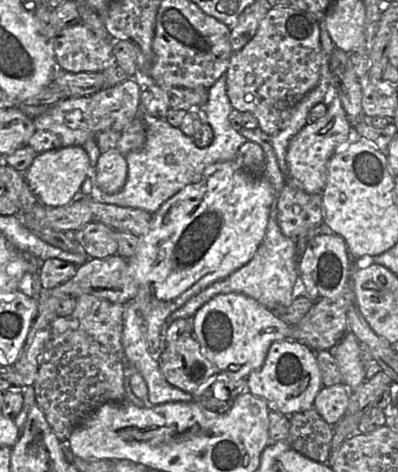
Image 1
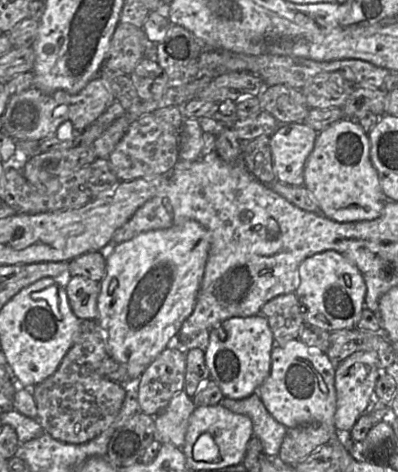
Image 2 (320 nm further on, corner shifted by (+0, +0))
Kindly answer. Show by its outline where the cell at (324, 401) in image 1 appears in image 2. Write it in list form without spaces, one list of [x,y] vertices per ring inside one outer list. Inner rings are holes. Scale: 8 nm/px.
[[[374,351],[355,352],[341,362],[335,362],[335,365],[336,412],[334,424],[338,432],[350,433],[357,419],[369,411],[374,398],[375,384],[382,371],[379,369],[378,356]]]

